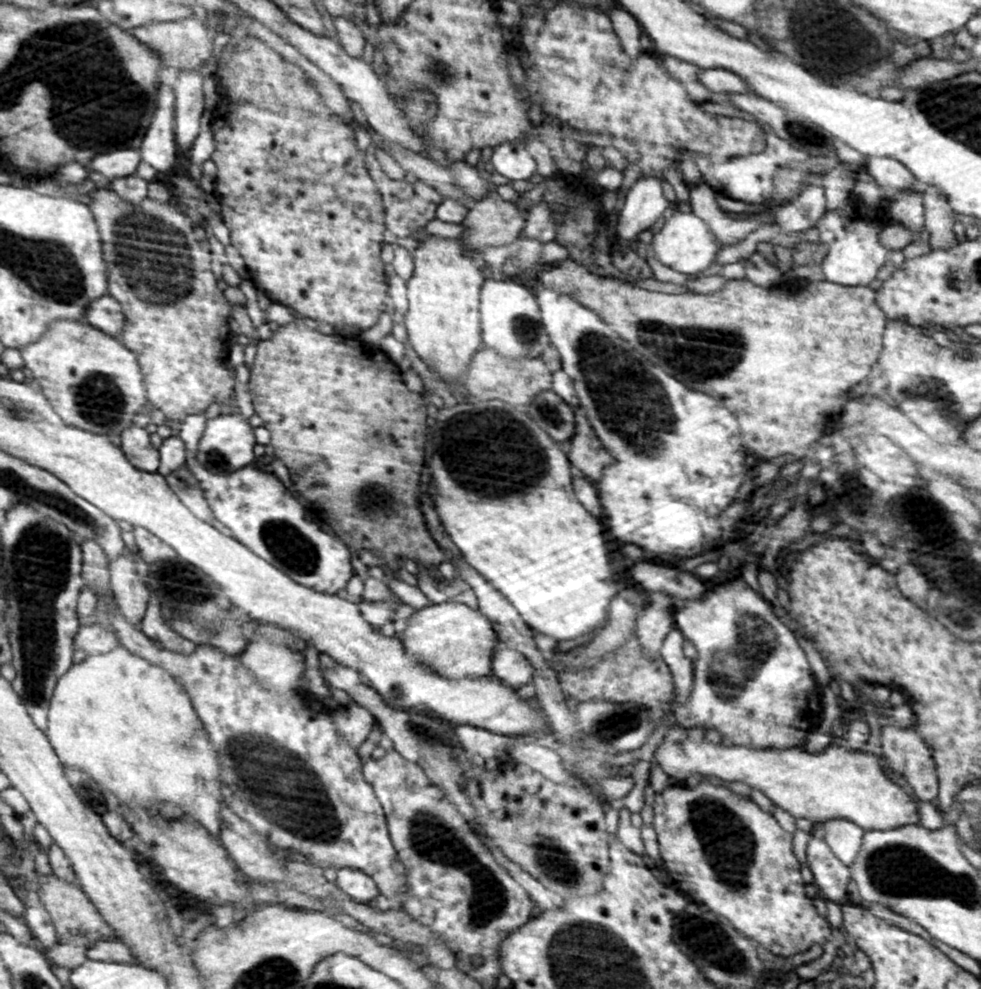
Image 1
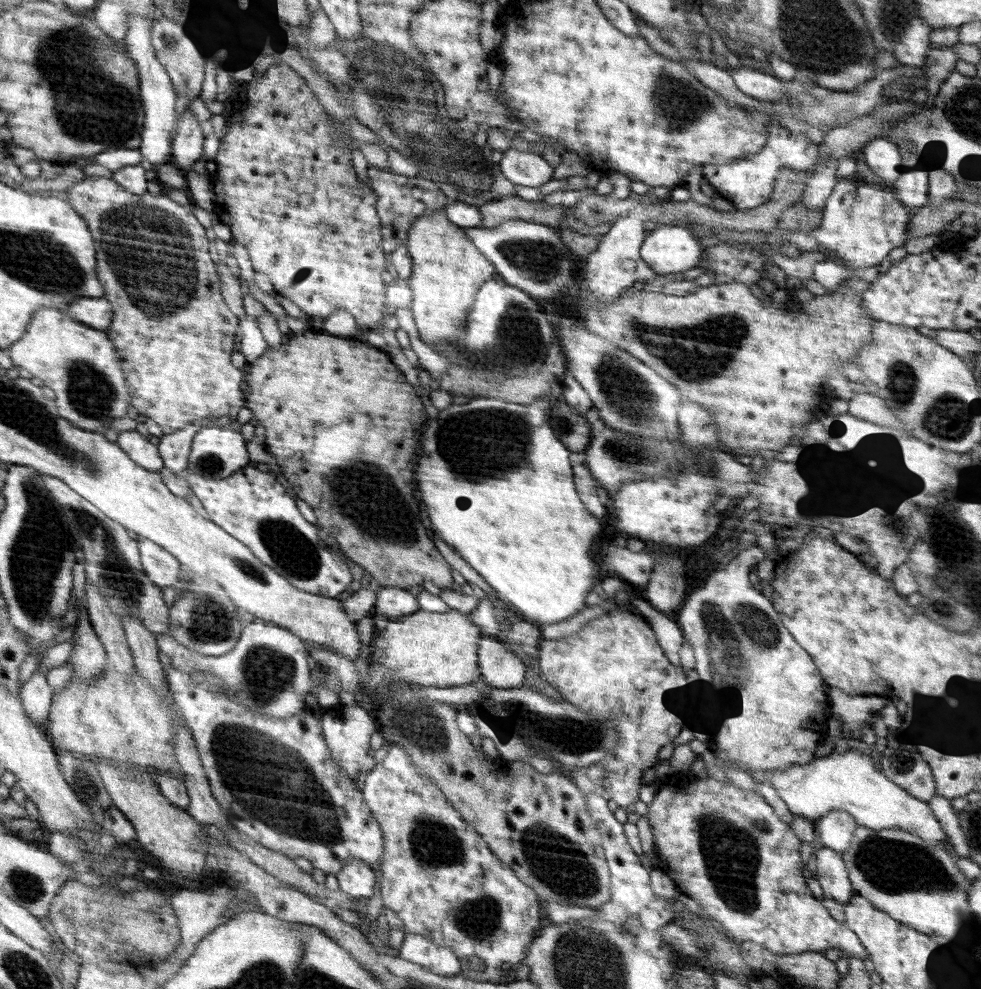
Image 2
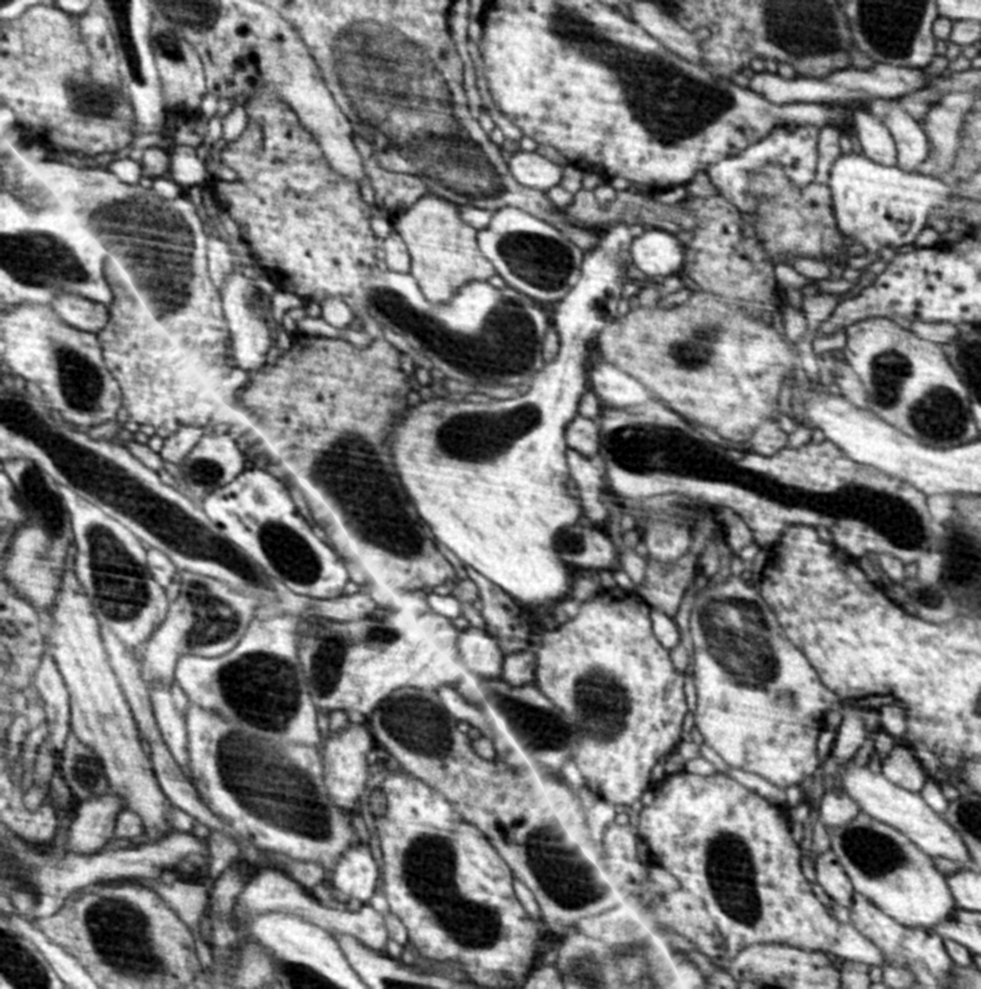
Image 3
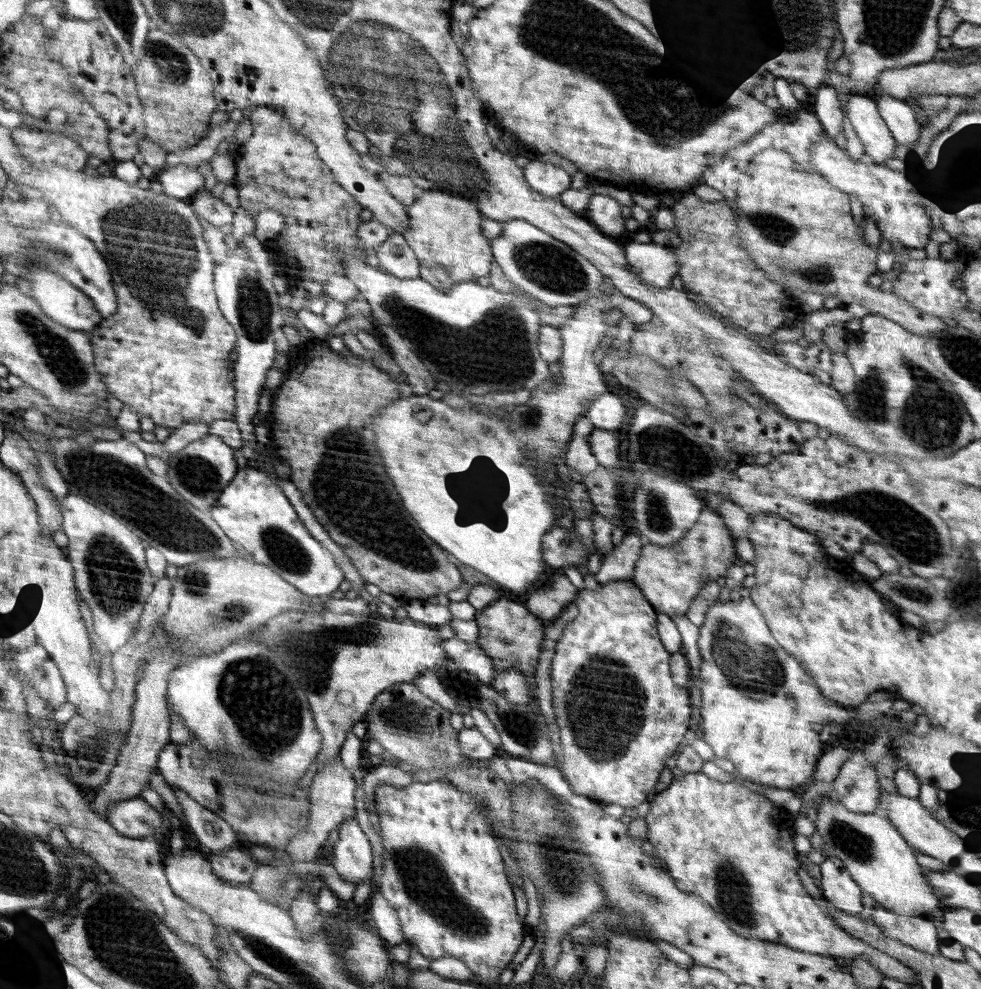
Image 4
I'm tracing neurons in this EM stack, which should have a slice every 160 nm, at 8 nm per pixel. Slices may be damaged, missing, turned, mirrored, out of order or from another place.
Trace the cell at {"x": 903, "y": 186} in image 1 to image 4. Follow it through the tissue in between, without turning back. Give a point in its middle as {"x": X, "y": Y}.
{"x": 862, "y": 111}

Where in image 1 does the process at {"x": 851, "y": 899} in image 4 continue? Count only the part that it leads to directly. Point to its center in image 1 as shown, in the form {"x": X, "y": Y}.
{"x": 832, "y": 876}

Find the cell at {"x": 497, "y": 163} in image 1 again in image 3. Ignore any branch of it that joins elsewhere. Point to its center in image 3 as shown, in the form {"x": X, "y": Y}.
{"x": 531, "y": 170}

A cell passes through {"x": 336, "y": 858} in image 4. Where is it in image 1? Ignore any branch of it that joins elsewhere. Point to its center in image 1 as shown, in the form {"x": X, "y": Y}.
{"x": 360, "y": 886}

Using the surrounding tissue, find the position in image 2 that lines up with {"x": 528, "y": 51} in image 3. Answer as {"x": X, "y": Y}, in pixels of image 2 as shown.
{"x": 531, "y": 54}

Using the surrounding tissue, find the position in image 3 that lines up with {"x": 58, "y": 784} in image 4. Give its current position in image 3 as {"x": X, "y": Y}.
{"x": 61, "y": 787}

